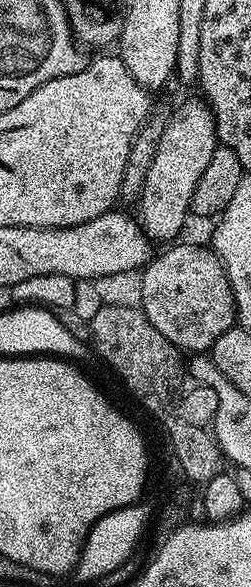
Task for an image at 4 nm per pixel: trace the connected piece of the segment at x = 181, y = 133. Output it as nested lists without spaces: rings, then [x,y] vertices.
[[[191,99],[188,103],[181,104],[172,113],[171,120],[168,118],[164,122],[161,141],[157,145],[157,153],[153,153],[153,161],[145,173],[143,192],[139,194],[137,200],[137,206],[139,206],[137,215],[141,220],[143,230],[147,233],[147,238],[152,241],[158,241],[158,239],[175,241],[180,238],[179,230],[182,229],[183,222],[186,221],[187,215],[189,216],[191,211],[193,189],[197,187],[197,181],[201,181],[201,173],[205,173],[205,165],[209,165],[209,161],[213,157],[217,146],[215,118],[211,116],[211,109],[206,102],[196,99]]]

